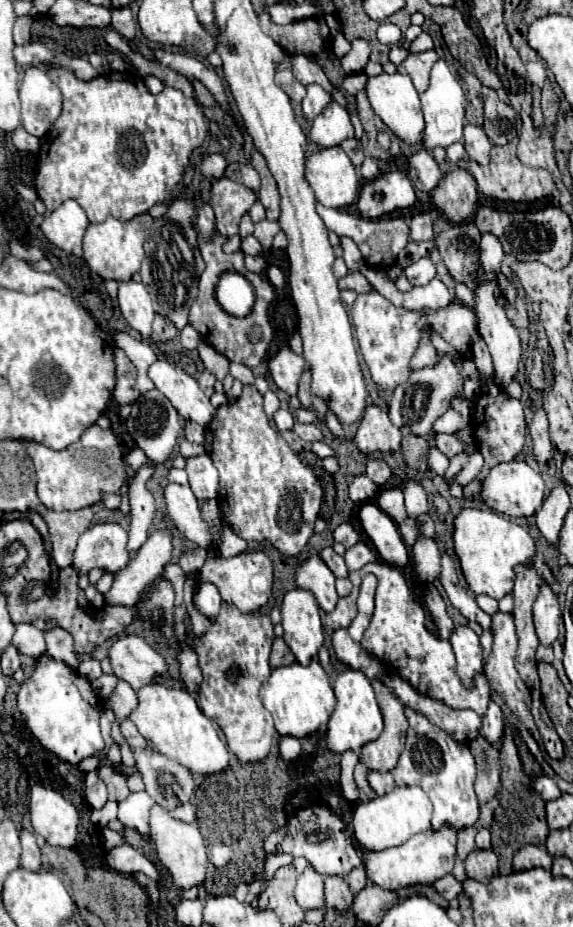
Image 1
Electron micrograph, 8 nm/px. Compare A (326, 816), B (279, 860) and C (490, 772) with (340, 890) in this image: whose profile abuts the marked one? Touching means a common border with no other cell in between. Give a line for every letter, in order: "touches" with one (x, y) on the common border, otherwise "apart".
A: touches (336, 874)
B: apart
C: apart

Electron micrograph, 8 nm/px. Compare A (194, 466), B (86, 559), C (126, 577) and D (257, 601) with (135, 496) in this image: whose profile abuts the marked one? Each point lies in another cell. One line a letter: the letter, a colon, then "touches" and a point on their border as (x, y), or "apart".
A: apart
B: touches (126, 544)
C: touches (141, 546)
D: apart

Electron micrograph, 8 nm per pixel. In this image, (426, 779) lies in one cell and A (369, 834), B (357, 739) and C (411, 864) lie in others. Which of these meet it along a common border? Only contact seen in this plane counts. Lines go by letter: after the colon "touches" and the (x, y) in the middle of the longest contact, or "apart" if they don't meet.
A: touches (409, 785)
B: apart
C: touches (446, 823)

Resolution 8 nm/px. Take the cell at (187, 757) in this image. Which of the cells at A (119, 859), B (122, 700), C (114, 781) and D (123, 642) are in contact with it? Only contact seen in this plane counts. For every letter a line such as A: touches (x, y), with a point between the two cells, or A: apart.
A: apart
B: touches (137, 704)
C: apart
D: touches (144, 685)

